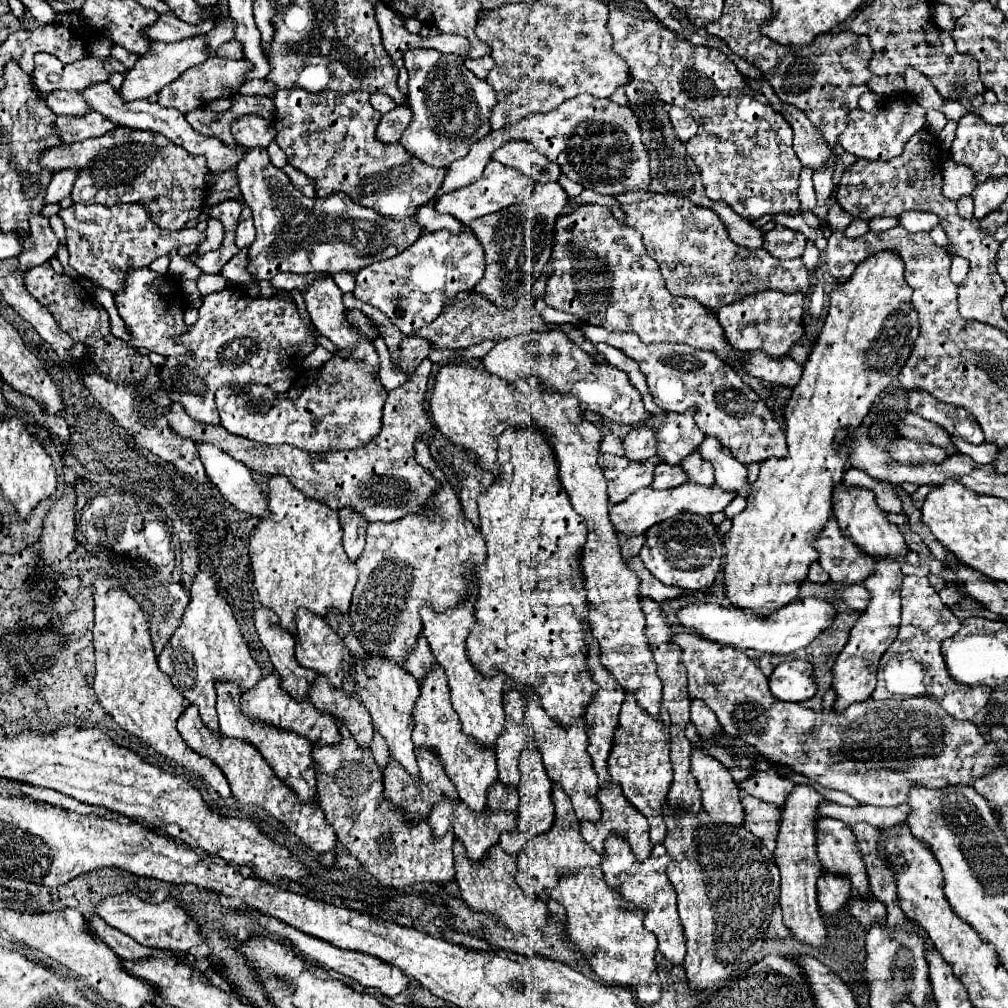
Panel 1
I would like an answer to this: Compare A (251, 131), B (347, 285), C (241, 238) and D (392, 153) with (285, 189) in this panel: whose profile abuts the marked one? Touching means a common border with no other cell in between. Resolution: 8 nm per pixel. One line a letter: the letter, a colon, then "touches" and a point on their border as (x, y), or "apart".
A: touches (256, 146)
B: touches (343, 272)
C: touches (255, 233)
D: touches (364, 206)

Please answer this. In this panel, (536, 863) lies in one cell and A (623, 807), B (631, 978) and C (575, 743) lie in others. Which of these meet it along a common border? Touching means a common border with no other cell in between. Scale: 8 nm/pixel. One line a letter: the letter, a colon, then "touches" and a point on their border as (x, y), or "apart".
A: touches (581, 834)
B: touches (558, 883)
C: touches (569, 799)

